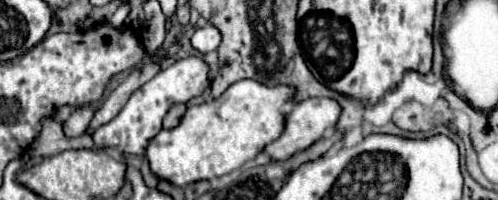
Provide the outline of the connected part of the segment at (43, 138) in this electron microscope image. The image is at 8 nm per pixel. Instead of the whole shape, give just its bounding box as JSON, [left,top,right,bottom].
[29,116,93,156]

